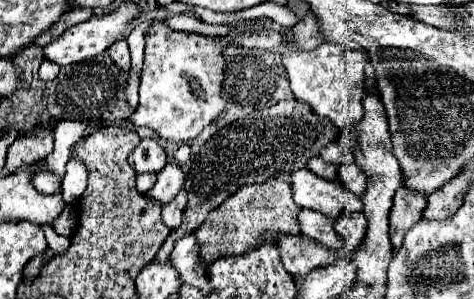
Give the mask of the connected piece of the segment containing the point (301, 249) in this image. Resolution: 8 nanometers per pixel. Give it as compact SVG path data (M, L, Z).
M279 235L277 247L281 251L281 263L285 271L293 277L305 277L307 273L311 273L311 269L327 267L337 259L335 251L325 249L317 241L303 235Z

